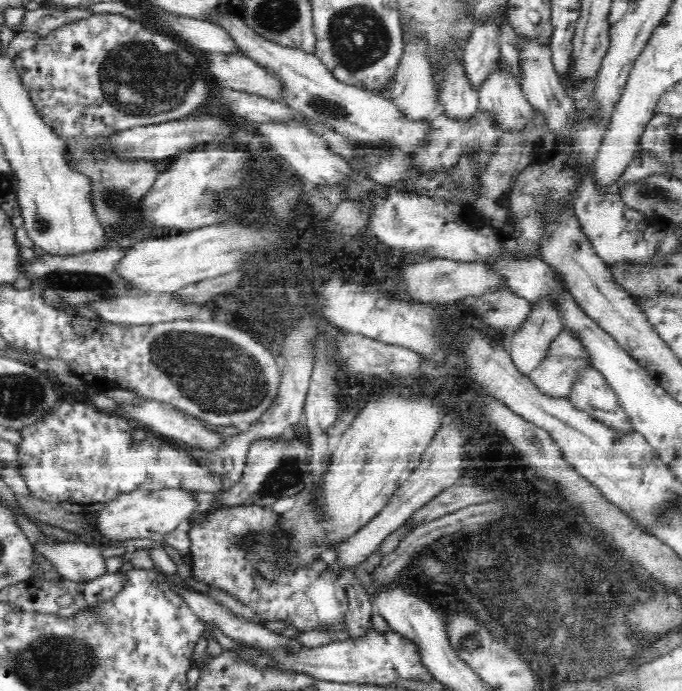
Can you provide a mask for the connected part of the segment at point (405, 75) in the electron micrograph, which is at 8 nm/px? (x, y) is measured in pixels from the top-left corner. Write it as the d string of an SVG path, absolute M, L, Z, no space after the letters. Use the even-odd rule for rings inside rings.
M410 43L405 46L401 65L398 66L394 80L386 90L386 96L394 103L394 108L402 115L402 119L414 122L428 121L442 115L442 109L438 108L436 103L432 69L422 43Z

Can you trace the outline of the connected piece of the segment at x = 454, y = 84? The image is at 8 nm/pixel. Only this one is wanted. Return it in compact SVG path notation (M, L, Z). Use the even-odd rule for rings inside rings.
M458 61L445 72L445 83L441 92L445 115L454 121L469 121L481 111L478 92L470 88L462 68L462 61Z

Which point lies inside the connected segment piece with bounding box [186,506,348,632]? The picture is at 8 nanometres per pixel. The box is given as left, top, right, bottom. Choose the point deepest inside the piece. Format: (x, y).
(230, 550)

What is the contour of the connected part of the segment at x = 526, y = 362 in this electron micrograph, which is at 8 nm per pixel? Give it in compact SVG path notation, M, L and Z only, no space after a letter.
M534 303L533 313L529 314L522 328L509 338L508 349L511 360L519 372L524 375L530 374L547 358L546 348L562 332L562 321L558 311L548 303Z

